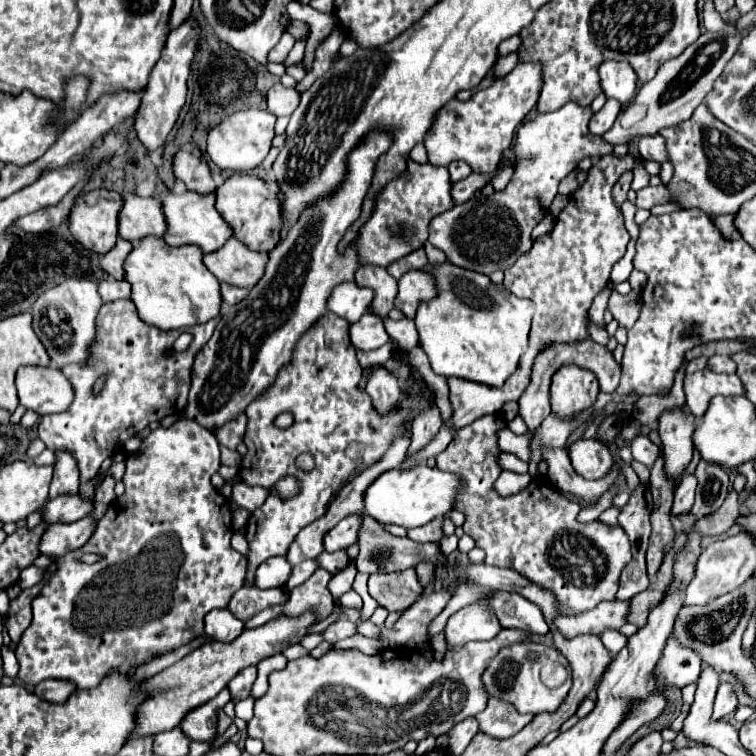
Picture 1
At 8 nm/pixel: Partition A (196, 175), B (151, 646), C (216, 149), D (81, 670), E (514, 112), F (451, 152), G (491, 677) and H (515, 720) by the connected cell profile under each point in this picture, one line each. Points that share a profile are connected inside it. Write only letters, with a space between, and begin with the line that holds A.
A
B D
C
E F
G
H

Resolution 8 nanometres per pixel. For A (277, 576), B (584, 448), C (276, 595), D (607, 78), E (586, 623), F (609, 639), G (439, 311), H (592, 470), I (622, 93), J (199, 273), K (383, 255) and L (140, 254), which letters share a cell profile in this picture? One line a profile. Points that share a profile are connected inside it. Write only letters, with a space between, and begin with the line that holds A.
A
B H
C
D I
E
F
G
J L
K

